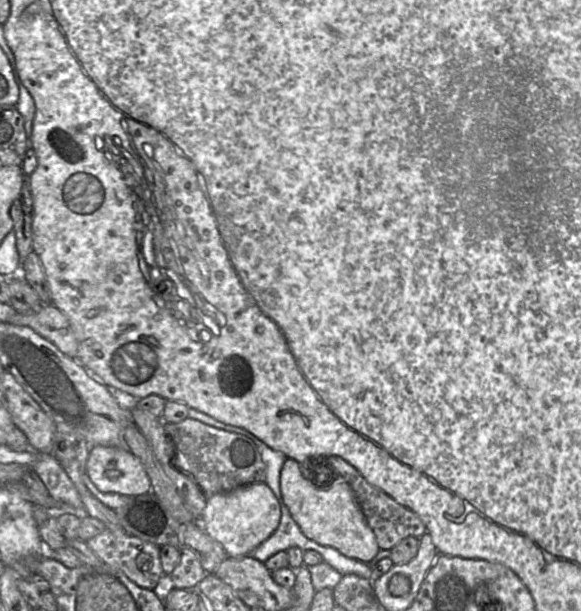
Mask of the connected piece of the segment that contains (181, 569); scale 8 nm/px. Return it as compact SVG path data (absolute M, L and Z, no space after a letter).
M182 550L180 561L168 576L162 576L154 592L161 593L170 588L195 589L207 575L196 555L190 550Z

